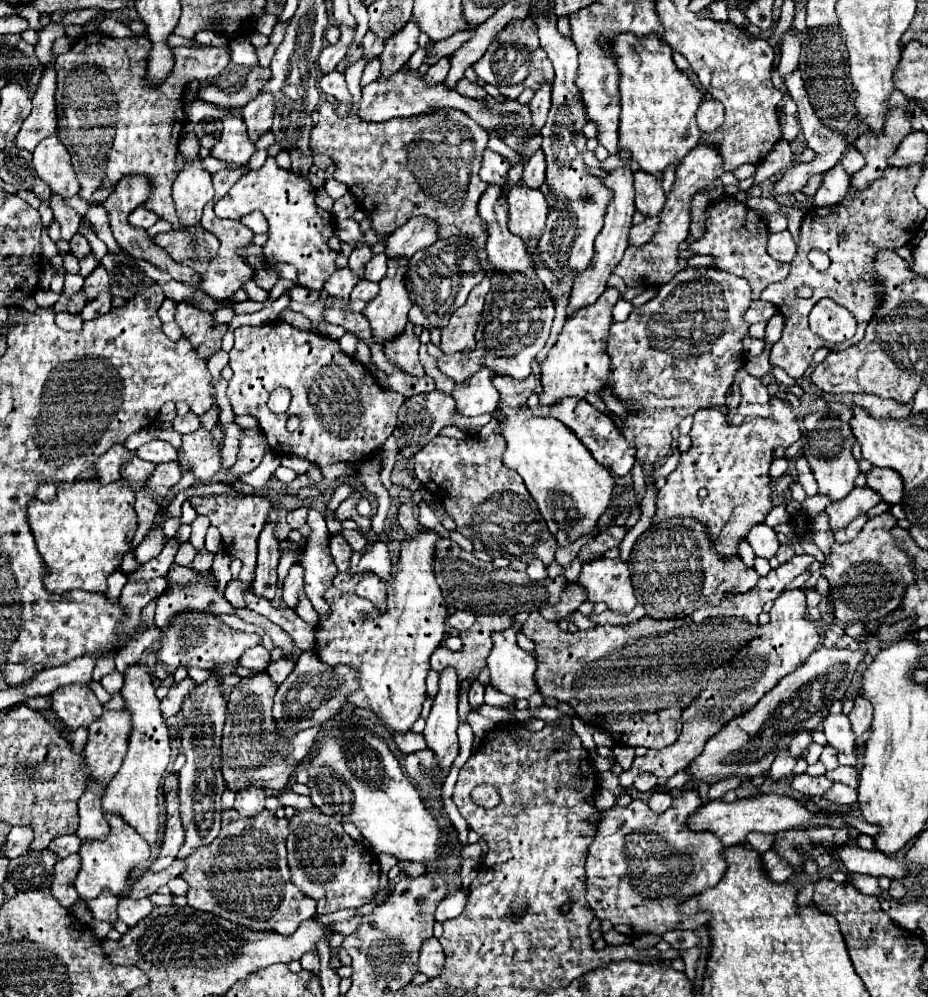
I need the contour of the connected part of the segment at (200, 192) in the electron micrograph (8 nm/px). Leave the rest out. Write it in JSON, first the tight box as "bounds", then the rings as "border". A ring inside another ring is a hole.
{"bounds":[173,133,213,227],"border":[[[183,133],[179,141],[179,153],[185,161],[183,171],[173,183],[173,199],[181,225],[191,227],[201,219],[203,207],[213,199],[213,175],[203,169],[203,157],[199,155],[199,141],[195,133]]]}

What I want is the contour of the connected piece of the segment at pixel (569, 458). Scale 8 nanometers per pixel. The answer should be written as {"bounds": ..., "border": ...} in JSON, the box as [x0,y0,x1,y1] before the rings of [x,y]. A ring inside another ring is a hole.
{"bounds":[493,361,615,547],"border":[[[533,361],[533,371],[527,379],[519,381],[497,373],[493,377],[493,385],[501,395],[499,411],[505,415],[505,421],[501,421],[499,427],[499,433],[507,441],[503,463],[523,477],[531,497],[547,521],[549,531],[557,539],[557,545],[567,547],[595,529],[597,519],[603,515],[613,497],[615,479],[593,459],[577,435],[561,425],[561,421],[553,417],[533,417],[531,411],[525,409],[527,397],[531,393],[541,393],[537,361]]]}

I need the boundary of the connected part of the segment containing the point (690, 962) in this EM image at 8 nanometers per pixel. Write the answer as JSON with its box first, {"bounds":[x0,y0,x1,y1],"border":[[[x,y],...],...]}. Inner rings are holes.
{"bounds":[682,947,701,981],"border":[[[693,947],[693,948],[685,951],[682,955],[682,959],[685,963],[684,973],[691,981],[695,979],[695,976],[696,976],[695,967],[699,960],[700,954],[701,954],[700,948]]]}

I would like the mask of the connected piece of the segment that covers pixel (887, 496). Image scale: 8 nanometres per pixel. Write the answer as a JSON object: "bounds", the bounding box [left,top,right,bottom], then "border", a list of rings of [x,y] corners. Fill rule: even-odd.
{"bounds":[867,467,903,505],"border":[[[873,467],[867,473],[867,487],[877,491],[885,503],[889,505],[901,505],[903,497],[903,481],[893,473],[893,469],[877,469]]]}

